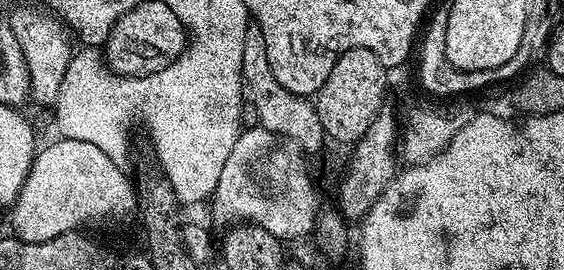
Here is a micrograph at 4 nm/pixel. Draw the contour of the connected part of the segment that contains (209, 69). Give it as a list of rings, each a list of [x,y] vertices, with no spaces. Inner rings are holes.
[[[212,26],[212,42],[236,42],[236,62],[224,62],[224,58],[212,58],[212,62],[174,60],[153,74],[121,76],[112,73],[101,59],[99,62],[96,58],[83,58],[78,52],[73,53],[54,103],[59,137],[86,140],[86,144],[102,148],[110,160],[124,164],[128,158],[128,129],[135,122],[141,122],[152,141],[152,150],[160,161],[159,169],[176,193],[177,203],[207,203],[216,192],[218,176],[222,176],[222,168],[242,129],[239,106],[239,102],[242,102],[240,65],[248,28],[249,26]]]

